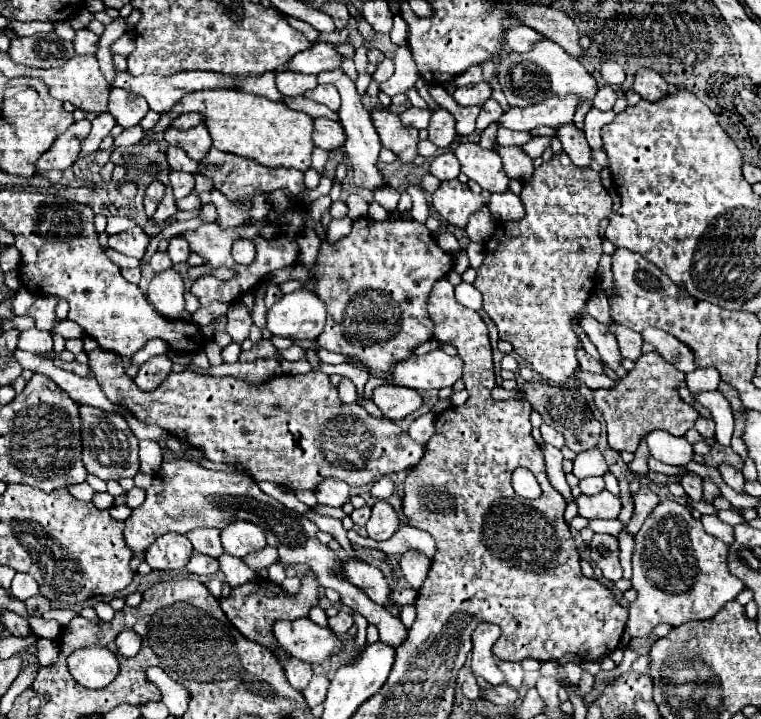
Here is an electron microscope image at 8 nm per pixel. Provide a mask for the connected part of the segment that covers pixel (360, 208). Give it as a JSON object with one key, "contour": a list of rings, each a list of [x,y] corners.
{"contour":[[[349,195],[345,203],[349,207],[349,211],[347,211],[349,219],[359,219],[359,217],[367,215],[367,203],[359,195]]]}

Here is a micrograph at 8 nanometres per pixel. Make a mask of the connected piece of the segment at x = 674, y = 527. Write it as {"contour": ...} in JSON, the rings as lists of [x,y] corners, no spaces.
{"contour":[[[661,501],[651,515],[645,519],[639,533],[633,537],[633,589],[637,591],[637,599],[629,605],[629,619],[627,631],[633,637],[645,637],[651,629],[659,623],[667,623],[671,627],[689,623],[689,621],[703,621],[715,617],[727,601],[733,601],[743,589],[745,583],[729,573],[727,567],[727,551],[729,545],[721,539],[705,533],[699,519],[691,515],[691,509],[677,503],[677,501]]]}

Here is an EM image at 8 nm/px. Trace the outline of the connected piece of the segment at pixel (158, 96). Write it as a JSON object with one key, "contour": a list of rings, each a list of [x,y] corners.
{"contour":[[[123,71],[123,73],[115,73],[115,79],[111,81],[111,87],[119,87],[119,89],[131,91],[135,95],[141,95],[141,97],[147,99],[147,103],[153,111],[167,113],[187,93],[201,91],[201,89],[229,89],[231,83],[233,81],[227,75],[209,73],[209,71],[189,71],[189,73],[171,75],[171,77],[161,77],[161,75],[137,75],[137,77],[133,77],[129,71]]]}

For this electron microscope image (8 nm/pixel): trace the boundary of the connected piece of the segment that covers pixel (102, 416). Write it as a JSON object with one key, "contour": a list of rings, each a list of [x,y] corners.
{"contour":[[[79,405],[81,417],[81,439],[83,439],[83,463],[91,475],[97,475],[103,481],[135,477],[139,473],[139,439],[129,429],[127,421],[117,413],[105,413],[103,409],[91,405]]]}

